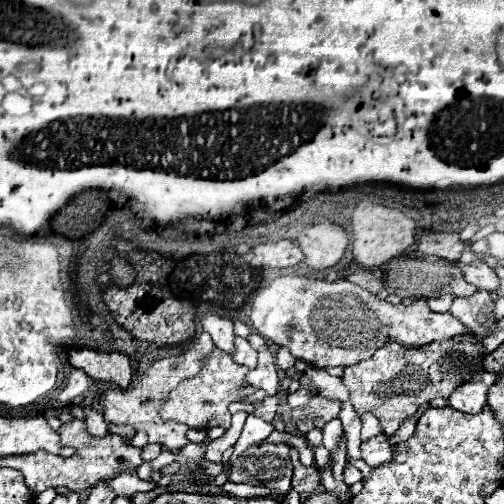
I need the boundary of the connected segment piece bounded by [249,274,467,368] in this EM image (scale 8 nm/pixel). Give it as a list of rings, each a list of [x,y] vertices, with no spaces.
[[[279,276],[267,288],[259,288],[251,296],[251,326],[277,346],[285,346],[291,354],[311,366],[353,366],[373,356],[387,340],[407,346],[423,346],[435,340],[467,334],[467,328],[449,312],[431,312],[427,300],[409,306],[393,306],[355,286],[349,280],[315,280],[307,276]]]

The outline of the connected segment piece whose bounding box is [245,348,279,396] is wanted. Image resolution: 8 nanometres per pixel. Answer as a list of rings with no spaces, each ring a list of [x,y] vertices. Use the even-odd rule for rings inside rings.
[[[267,348],[267,350],[261,350],[259,352],[259,364],[255,370],[251,370],[247,374],[247,380],[245,380],[249,386],[253,388],[261,388],[267,392],[267,396],[275,396],[277,394],[277,388],[279,388],[279,374],[277,374],[277,364],[275,364],[275,356],[273,352]]]

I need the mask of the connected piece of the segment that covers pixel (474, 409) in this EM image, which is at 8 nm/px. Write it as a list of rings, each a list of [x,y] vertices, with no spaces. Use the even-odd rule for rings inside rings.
[[[493,372],[475,376],[475,380],[469,380],[467,384],[463,384],[463,388],[457,388],[449,396],[449,406],[467,414],[479,414],[481,408],[487,406],[487,392],[497,382],[497,378],[499,374]]]

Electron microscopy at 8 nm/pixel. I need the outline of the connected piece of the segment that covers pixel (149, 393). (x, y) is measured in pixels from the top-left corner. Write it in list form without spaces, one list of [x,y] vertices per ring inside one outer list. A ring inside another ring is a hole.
[[[207,342],[207,352],[203,350],[203,354],[197,352],[195,348],[189,348],[189,350],[185,350],[179,356],[167,356],[167,358],[161,358],[161,360],[155,360],[143,372],[137,370],[133,374],[133,382],[129,384],[129,388],[111,390],[105,396],[105,406],[103,406],[105,422],[107,424],[129,424],[135,430],[143,430],[143,432],[147,432],[149,442],[157,442],[165,450],[171,450],[171,452],[173,450],[181,450],[183,446],[187,446],[189,444],[189,440],[187,440],[187,430],[189,428],[185,424],[179,424],[179,422],[163,420],[159,416],[159,410],[161,410],[161,402],[169,396],[169,392],[173,388],[177,388],[183,380],[195,376],[201,370],[203,360],[211,354],[211,350],[213,350],[213,344]]]

